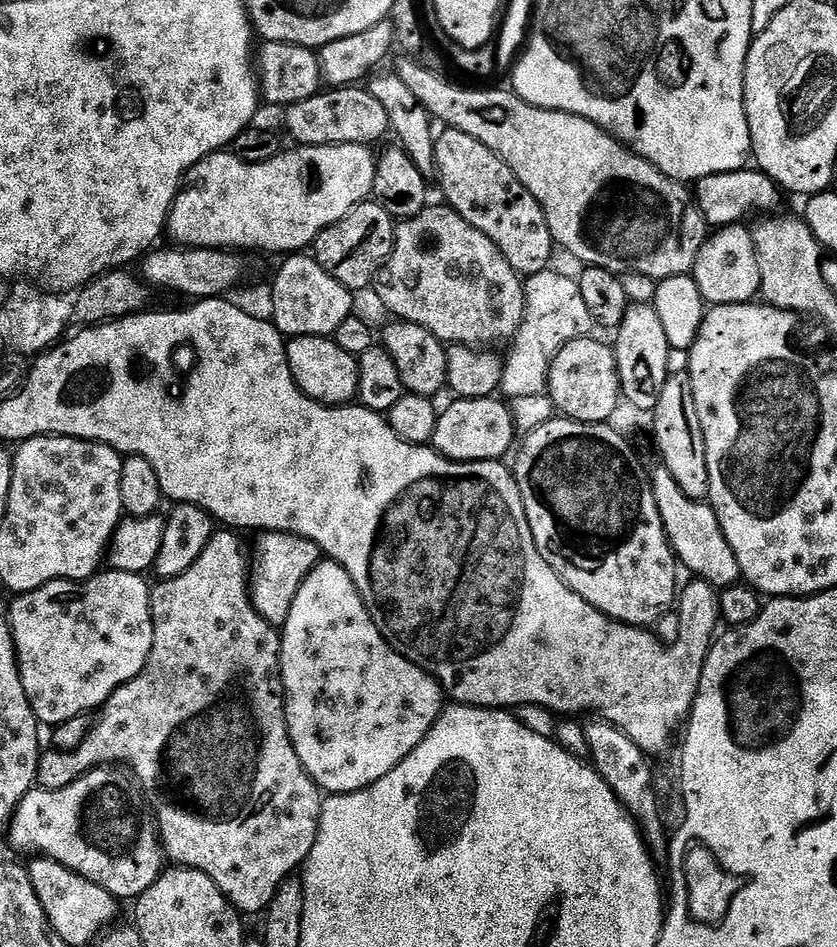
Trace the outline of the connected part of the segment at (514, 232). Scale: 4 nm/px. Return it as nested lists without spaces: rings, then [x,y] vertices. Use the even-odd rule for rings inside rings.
[[[449,127],[443,131],[435,137],[433,162],[434,176],[440,179],[440,188],[448,199],[445,200],[447,207],[456,209],[464,215],[466,222],[470,222],[470,226],[485,232],[521,277],[527,278],[547,269],[552,264],[554,241],[542,206],[538,206],[530,190],[526,190],[510,166],[482,146],[478,138],[470,138],[470,134],[462,134],[462,130]],[[475,204],[476,212],[467,209]]]

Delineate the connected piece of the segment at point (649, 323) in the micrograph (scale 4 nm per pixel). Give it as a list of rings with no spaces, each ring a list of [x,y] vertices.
[[[629,305],[626,317],[617,328],[613,343],[616,364],[619,367],[621,395],[626,404],[650,414],[657,408],[662,398],[663,387],[670,375],[670,340],[664,324],[663,313],[653,305]]]

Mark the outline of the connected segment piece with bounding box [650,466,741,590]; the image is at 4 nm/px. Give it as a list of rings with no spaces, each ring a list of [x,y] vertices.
[[[662,466],[651,469],[650,479],[654,502],[658,502],[658,514],[662,514],[664,533],[668,536],[672,551],[676,553],[677,561],[683,567],[685,564],[694,575],[701,576],[705,580],[705,585],[713,584],[708,585],[713,589],[723,590],[732,587],[741,579],[738,558],[734,550],[730,550],[730,542],[726,542],[711,504],[686,498],[678,482],[674,482],[674,474],[670,474],[670,470]]]

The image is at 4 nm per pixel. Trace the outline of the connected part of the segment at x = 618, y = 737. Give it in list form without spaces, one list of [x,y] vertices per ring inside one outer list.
[[[590,718],[587,720],[590,721],[585,721],[583,728],[585,740],[587,740],[588,756],[592,766],[596,769],[596,772],[607,781],[609,787],[615,790],[616,796],[619,797],[622,805],[624,805],[629,812],[638,818],[644,816],[644,824],[642,820],[642,834],[645,838],[645,845],[653,857],[660,858],[660,856],[666,852],[666,834],[660,818],[656,794],[652,788],[652,772],[649,764],[646,762],[646,760],[648,760],[647,755],[628,735],[621,731],[620,728],[614,727],[612,724],[609,724],[608,721],[599,718]]]

